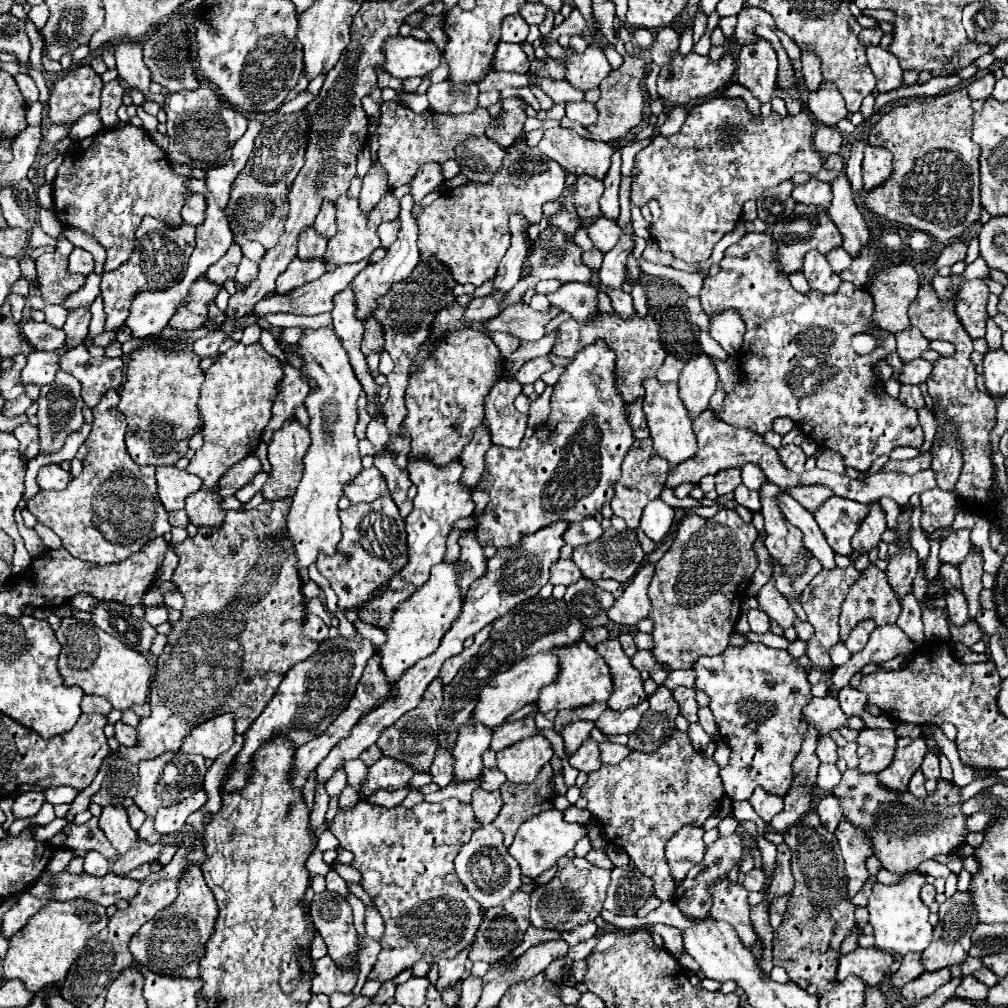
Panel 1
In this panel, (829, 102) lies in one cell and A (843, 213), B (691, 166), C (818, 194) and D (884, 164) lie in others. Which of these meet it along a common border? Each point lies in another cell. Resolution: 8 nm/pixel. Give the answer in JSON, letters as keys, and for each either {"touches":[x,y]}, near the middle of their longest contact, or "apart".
{"A":"apart","B":{"touches":[810,115]},"C":"apart","D":"apart"}

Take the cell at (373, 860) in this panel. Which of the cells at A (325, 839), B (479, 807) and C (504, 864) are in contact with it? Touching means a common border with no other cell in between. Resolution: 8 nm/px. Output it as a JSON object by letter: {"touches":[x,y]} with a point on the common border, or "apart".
{"A":{"touches":[335,836]},"B":{"touches":[474,814]},"C":{"touches":[459,877]}}

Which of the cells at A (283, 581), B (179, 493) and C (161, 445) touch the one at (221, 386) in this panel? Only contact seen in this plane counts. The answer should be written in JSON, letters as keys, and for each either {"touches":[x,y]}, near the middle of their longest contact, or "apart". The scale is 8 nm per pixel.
{"A":{"touches":[215,527]},"B":{"touches":[197,489]},"C":{"touches":[197,401]}}

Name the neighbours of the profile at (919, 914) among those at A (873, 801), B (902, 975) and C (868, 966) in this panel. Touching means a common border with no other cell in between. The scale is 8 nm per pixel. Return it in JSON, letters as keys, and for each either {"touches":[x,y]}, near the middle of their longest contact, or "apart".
{"A":{"touches":[908,870]},"B":{"touches":[912,951]},"C":{"touches":[883,949]}}

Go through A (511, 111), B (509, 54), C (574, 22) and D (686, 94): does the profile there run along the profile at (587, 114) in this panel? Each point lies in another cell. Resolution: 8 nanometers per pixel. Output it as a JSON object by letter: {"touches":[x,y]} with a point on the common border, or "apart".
{"A":"apart","B":"apart","C":"apart","D":"apart"}

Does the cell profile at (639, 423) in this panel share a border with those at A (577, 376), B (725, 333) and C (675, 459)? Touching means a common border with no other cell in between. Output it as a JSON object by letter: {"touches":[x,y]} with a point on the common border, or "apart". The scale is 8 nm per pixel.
{"A":{"touches":[629,423]},"B":"apart","C":{"touches":[645,418]}}

